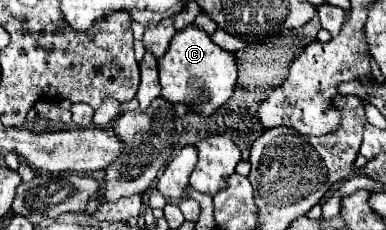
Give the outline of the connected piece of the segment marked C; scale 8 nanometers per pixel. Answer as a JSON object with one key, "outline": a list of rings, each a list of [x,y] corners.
{"outline":[[[189,26],[181,32],[175,32],[167,52],[157,60],[159,68],[159,82],[161,82],[161,96],[173,104],[185,102],[191,112],[199,116],[213,114],[219,106],[223,106],[235,88],[237,80],[237,66],[235,56],[223,48],[219,48],[203,28]]]}

